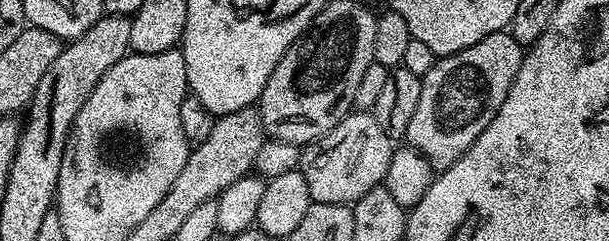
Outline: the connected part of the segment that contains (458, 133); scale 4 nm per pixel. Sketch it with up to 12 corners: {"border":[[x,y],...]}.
{"border":[[501,32],[437,57],[407,145],[437,171],[502,108],[525,47]]}

